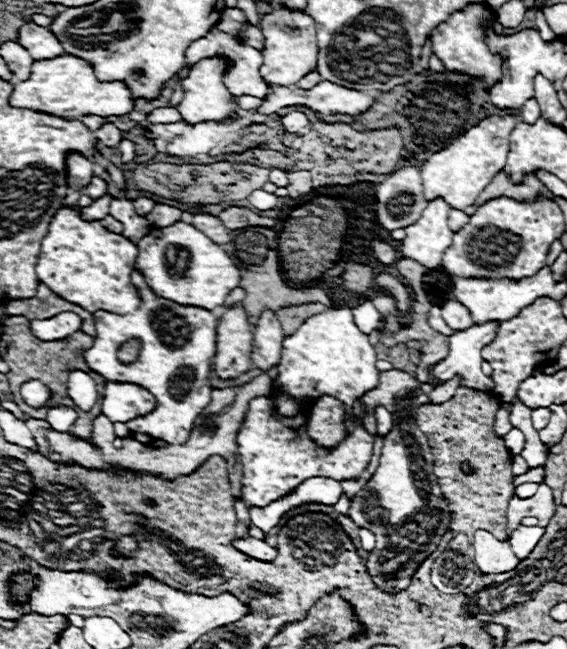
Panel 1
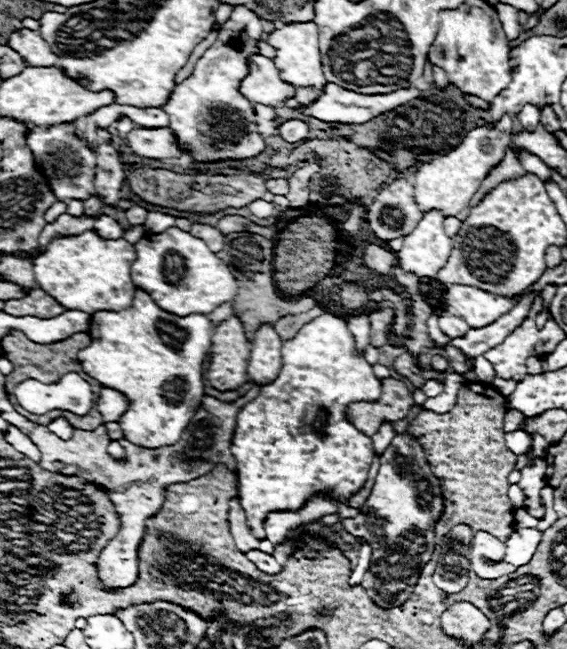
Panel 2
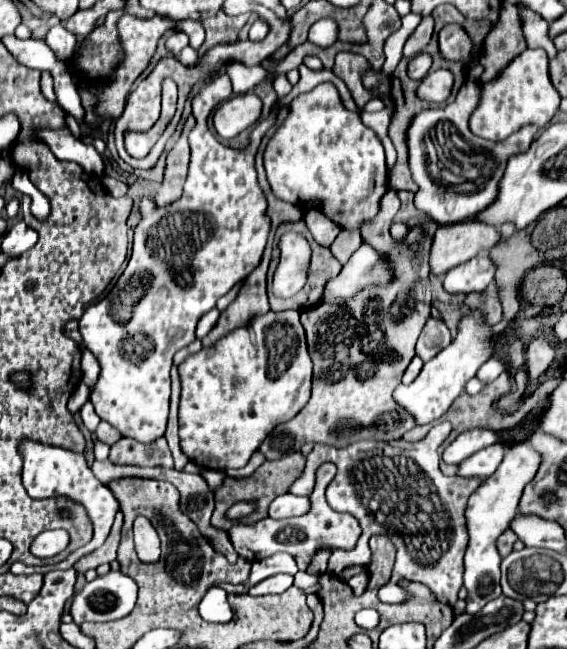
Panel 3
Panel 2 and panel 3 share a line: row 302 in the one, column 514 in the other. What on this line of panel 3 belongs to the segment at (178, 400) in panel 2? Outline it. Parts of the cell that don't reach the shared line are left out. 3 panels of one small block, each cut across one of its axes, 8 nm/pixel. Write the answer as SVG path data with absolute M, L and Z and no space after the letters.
M466 82L452 104L446 108L424 110L414 118L414 124L410 124L410 170L414 182L420 188L416 192L414 204L418 210L426 212L440 224L474 220L490 204L494 204L508 158L526 152L538 134L538 126L522 126L502 142L484 140L472 134L468 128L468 118L478 108L478 104L478 82Z

